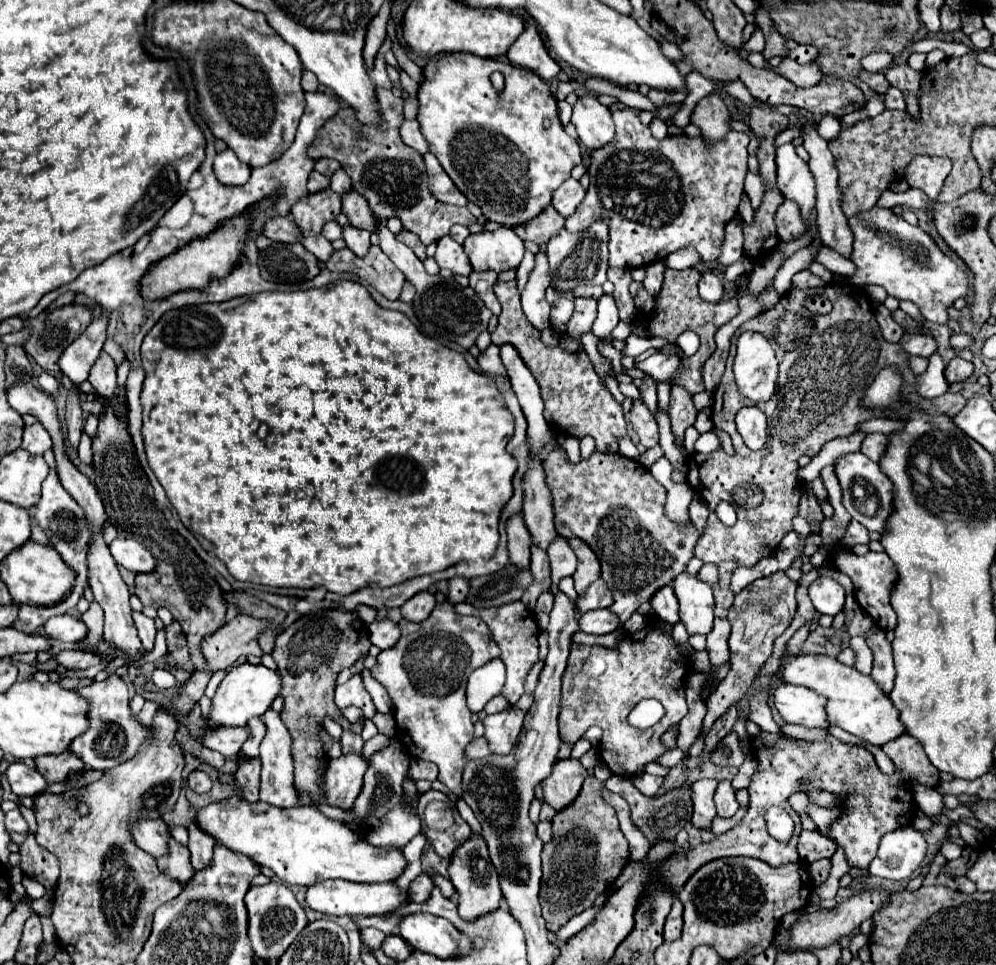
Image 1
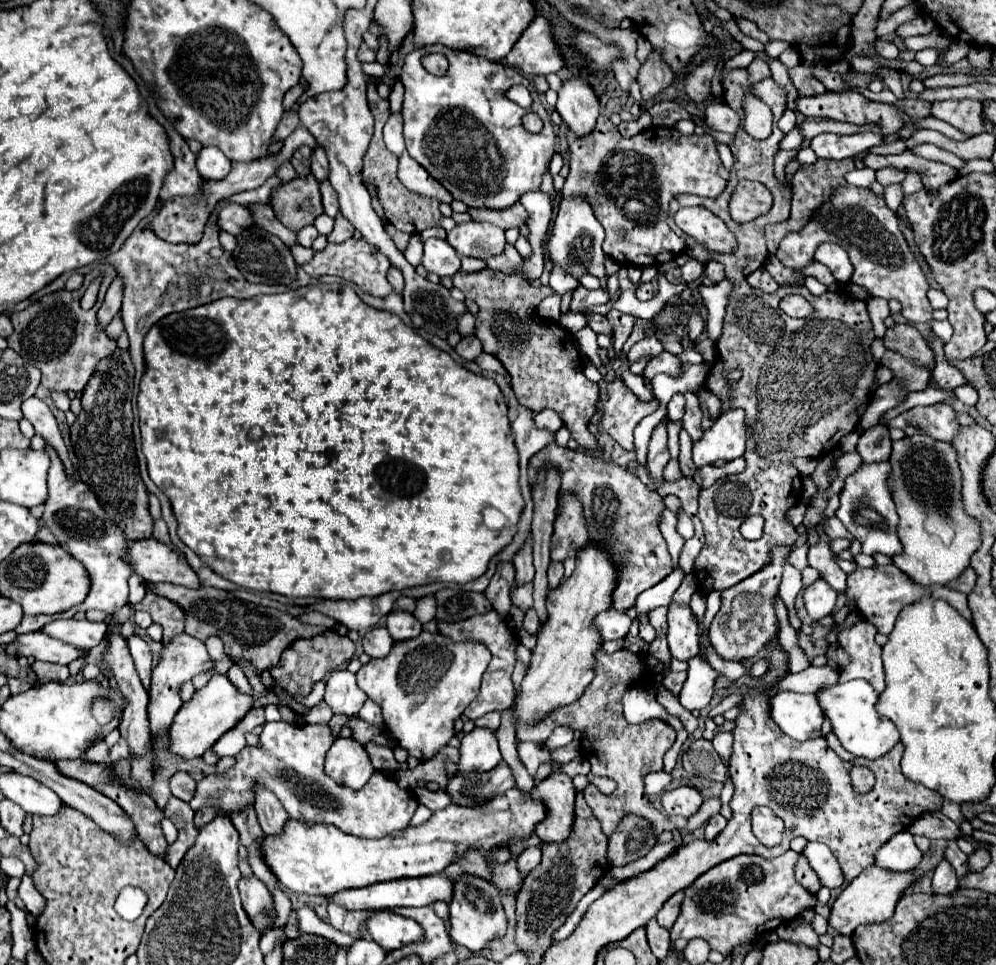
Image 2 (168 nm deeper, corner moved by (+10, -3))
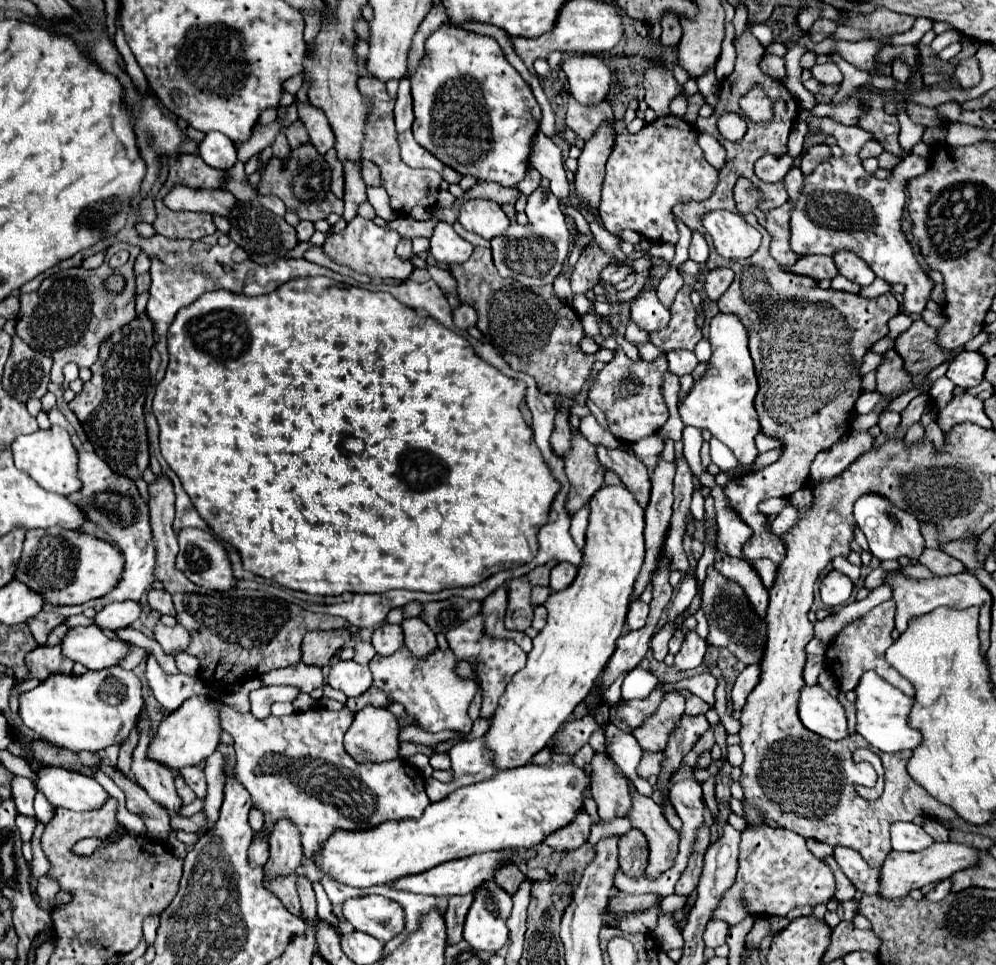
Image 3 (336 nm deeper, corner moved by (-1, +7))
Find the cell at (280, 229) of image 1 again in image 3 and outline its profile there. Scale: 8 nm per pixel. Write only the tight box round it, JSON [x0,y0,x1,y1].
[164,187,234,217]

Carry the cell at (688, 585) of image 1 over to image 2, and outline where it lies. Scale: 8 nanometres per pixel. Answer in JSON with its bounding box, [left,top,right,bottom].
[667,603,699,661]

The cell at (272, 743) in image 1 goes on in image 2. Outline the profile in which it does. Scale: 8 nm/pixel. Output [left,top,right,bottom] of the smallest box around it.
[255,787,289,835]

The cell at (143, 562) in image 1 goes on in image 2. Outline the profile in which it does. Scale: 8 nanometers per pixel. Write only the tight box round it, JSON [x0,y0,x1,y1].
[123,539,199,587]

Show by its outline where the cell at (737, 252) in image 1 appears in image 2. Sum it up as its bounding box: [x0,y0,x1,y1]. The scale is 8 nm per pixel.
[705,261,725,283]

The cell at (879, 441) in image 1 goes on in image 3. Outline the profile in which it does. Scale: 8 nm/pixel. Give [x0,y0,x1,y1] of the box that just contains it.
[878,411,900,435]

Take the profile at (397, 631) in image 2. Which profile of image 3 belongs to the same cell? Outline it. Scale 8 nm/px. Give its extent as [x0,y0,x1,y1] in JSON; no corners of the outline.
[402,617,438,657]

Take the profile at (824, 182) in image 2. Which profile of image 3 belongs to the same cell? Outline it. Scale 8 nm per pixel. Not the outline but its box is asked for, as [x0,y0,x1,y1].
[800,145,830,173]

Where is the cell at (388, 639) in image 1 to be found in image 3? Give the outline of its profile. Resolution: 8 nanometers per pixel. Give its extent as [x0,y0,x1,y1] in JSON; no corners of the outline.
[372,623,402,655]

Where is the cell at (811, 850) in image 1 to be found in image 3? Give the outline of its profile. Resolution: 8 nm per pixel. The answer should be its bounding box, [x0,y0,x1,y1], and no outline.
[834,847,880,895]

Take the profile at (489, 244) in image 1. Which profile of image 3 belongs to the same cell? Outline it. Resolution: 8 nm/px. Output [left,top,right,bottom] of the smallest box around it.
[458,199,510,241]

